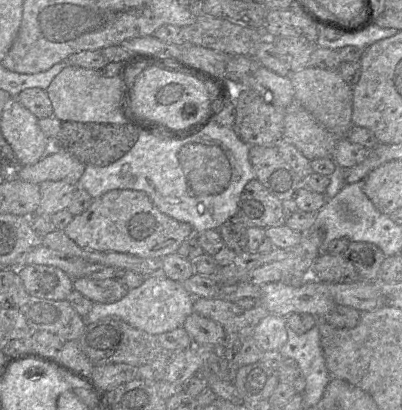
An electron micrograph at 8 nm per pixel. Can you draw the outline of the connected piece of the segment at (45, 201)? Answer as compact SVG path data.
M46 180L39 184L40 204L37 214L51 216L52 214L67 209L77 184L71 184L66 181Z

